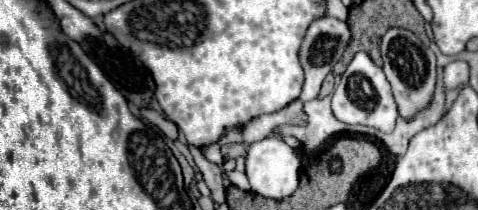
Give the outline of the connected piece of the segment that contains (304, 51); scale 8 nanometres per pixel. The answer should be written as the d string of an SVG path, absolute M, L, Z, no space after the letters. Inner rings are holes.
M322 16L322 18L316 18L306 36L304 36L304 42L302 42L302 48L300 48L300 62L302 62L302 68L304 68L304 86L302 86L302 92L298 96L298 100L302 102L308 102L308 100L314 100L320 92L320 84L324 82L324 78L332 72L334 64L342 58L346 46L350 42L350 30L346 26L346 22L342 20L336 20L336 18L330 18L330 16Z

